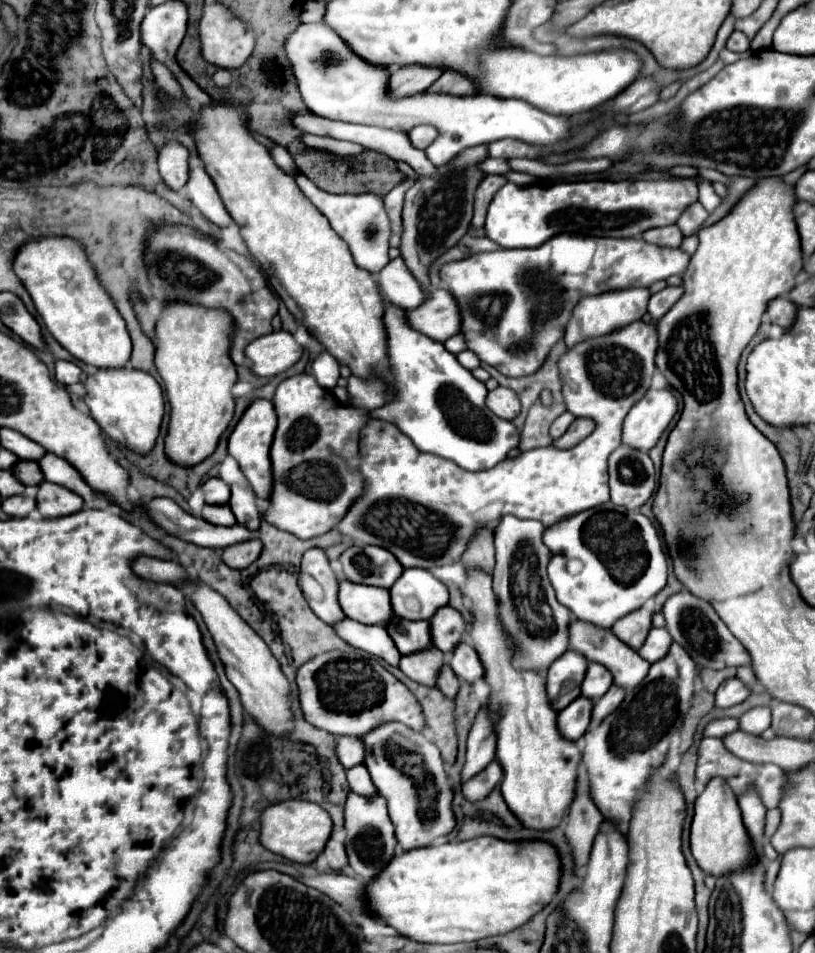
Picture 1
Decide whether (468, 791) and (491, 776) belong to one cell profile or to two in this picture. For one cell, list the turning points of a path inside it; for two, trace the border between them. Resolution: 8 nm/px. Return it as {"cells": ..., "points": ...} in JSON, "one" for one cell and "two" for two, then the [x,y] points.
{"cells":"one","points":[[483,790]]}

